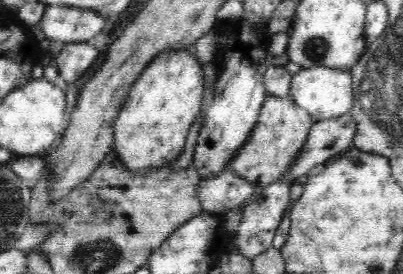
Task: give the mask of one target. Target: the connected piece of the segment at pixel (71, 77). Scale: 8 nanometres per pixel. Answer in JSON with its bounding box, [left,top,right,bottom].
[53,44,98,84]

